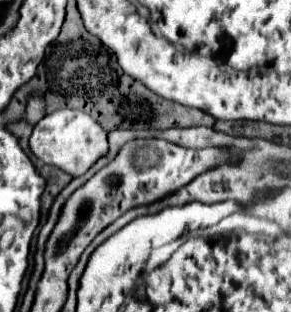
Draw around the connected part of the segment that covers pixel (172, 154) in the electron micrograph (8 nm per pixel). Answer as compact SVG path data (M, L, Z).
M135 139L121 147L119 155L95 173L81 189L77 189L71 199L65 203L61 217L47 239L45 247L45 273L37 287L37 295L59 295L59 291L67 293L67 277L71 269L77 265L85 247L115 219L119 219L125 211L155 203L175 189L191 183L199 173L207 169L215 169L231 161L229 149L185 149L175 143L163 139Z

